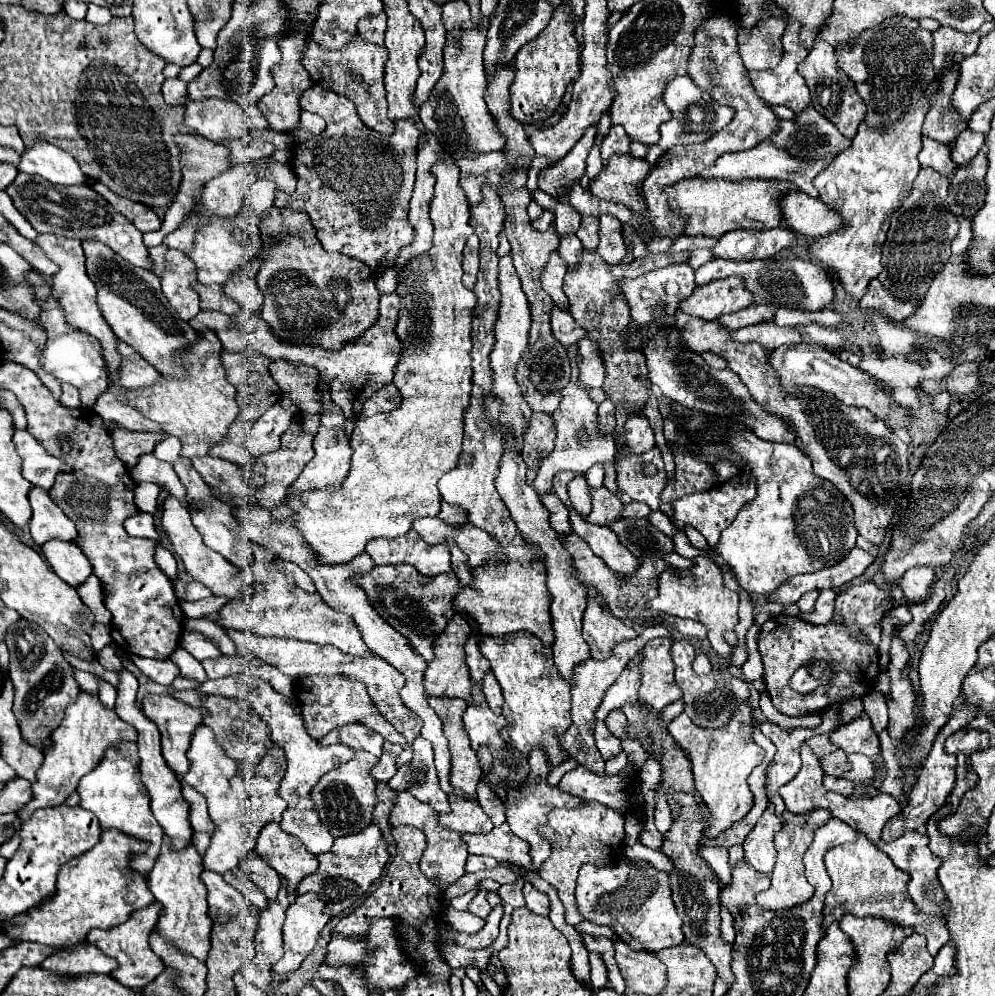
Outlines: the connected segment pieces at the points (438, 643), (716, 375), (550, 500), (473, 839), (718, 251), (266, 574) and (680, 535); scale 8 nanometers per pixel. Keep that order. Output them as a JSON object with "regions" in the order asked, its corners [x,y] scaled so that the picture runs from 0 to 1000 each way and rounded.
{"regions":[[[[456,616],[450,622],[450,629],[442,639],[436,643],[436,663],[430,665],[426,673],[426,693],[430,699],[448,699],[448,701],[464,701],[470,707],[474,705],[472,699],[472,673],[468,669],[468,657],[466,657],[466,645],[474,631],[470,629],[468,620],[464,616]]],[[[673,265],[669,269],[659,269],[651,275],[645,275],[641,279],[621,279],[619,287],[623,289],[625,297],[629,299],[629,305],[633,307],[633,313],[645,313],[637,321],[641,327],[651,327],[651,335],[647,341],[647,357],[651,365],[651,380],[659,388],[659,392],[673,402],[685,406],[687,410],[702,412],[716,418],[726,418],[740,422],[754,430],[760,438],[766,442],[778,442],[778,444],[796,444],[798,436],[790,432],[788,424],[784,420],[774,420],[766,412],[764,406],[760,406],[754,400],[752,390],[748,384],[734,371],[718,371],[710,367],[710,363],[704,359],[704,355],[695,353],[689,343],[685,341],[685,333],[677,329],[677,319],[681,313],[681,307],[687,299],[695,295],[697,289],[697,271],[687,265]]],[[[545,496],[543,504],[549,508],[549,512],[553,514],[553,526],[555,530],[563,536],[569,536],[573,532],[573,522],[571,522],[571,510],[563,504],[563,500],[559,496]]],[[[511,827],[496,831],[492,837],[464,837],[472,857],[494,859],[501,865],[515,865],[525,871],[535,873],[535,863],[531,857],[531,845],[515,837]]],[[[792,229],[774,231],[736,231],[716,247],[718,259],[732,261],[762,261],[778,257],[780,253],[796,247],[800,235]]],[[[253,546],[255,564],[253,574],[256,584],[249,600],[239,604],[229,604],[219,616],[217,627],[225,633],[243,633],[253,635],[259,639],[275,639],[275,641],[293,641],[304,645],[316,647],[334,647],[348,657],[354,659],[372,659],[372,653],[366,649],[358,627],[348,616],[334,612],[320,596],[310,596],[295,586],[291,578],[285,578],[274,566],[277,557],[272,552],[267,552],[259,546]]],[[[679,532],[679,534],[675,536],[675,544],[677,544],[677,554],[683,556],[685,560],[697,560],[697,558],[702,558],[702,556],[710,556],[710,554],[699,552],[699,550],[693,548],[687,532]]]]}

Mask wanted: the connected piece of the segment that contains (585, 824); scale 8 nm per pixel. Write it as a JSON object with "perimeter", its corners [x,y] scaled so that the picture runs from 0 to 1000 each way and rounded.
{"perimeter":[[[587,805],[587,809],[579,813],[555,813],[551,817],[551,827],[547,829],[547,839],[555,845],[555,859],[547,865],[547,869],[541,873],[541,880],[553,886],[567,908],[567,922],[571,928],[585,926],[581,914],[577,914],[577,892],[579,892],[579,880],[585,867],[595,865],[599,869],[611,869],[615,865],[621,865],[625,861],[625,841],[627,841],[627,819],[619,817],[619,813],[611,813],[611,809],[603,809],[603,805]]]}

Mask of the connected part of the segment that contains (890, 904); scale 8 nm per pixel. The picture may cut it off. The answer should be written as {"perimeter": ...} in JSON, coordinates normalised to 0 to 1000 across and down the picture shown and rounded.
{"perimeter":[[[864,839],[856,847],[846,847],[846,849],[832,853],[832,857],[828,859],[828,865],[830,865],[832,880],[836,882],[836,892],[830,898],[830,906],[826,914],[826,920],[828,920],[826,934],[830,934],[836,926],[844,924],[846,920],[856,918],[864,922],[866,920],[868,922],[872,920],[890,922],[896,926],[907,926],[907,930],[915,930],[919,936],[925,936],[927,940],[931,940],[933,954],[937,960],[941,960],[943,954],[955,944],[953,934],[949,934],[949,926],[941,924],[941,920],[929,918],[917,906],[917,902],[913,902],[911,888],[915,880],[903,873],[896,867],[896,863],[884,851],[880,851],[870,839]]]}

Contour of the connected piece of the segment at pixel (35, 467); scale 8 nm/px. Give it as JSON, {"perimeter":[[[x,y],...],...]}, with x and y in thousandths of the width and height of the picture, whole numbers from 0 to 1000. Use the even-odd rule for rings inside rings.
{"perimeter":[[[14,432],[14,444],[22,460],[22,478],[30,482],[34,488],[50,492],[54,484],[54,476],[62,472],[70,472],[66,464],[48,456],[44,448],[40,448],[40,444],[28,432]]]}

